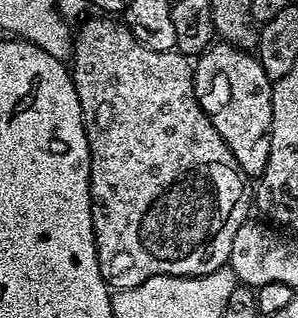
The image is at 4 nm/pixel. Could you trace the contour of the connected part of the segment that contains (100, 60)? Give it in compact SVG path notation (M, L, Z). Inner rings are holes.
M113 16L86 17L80 23L81 31L76 31L73 40L73 56L71 73L75 92L79 96L81 115L85 121L85 135L89 145L89 195L93 201L93 235L97 245L99 272L109 285L110 291L116 292L135 288L143 284L143 280L151 280L155 276L175 276L176 278L201 278L222 269L231 256L231 244L235 244L235 232L239 232L242 219L229 218L237 210L237 205L245 198L247 179L242 174L235 156L231 156L231 148L219 136L213 120L205 115L201 107L198 87L193 85L193 66L186 55L177 50L155 52L151 48L143 48L135 36L125 27L124 21Z

